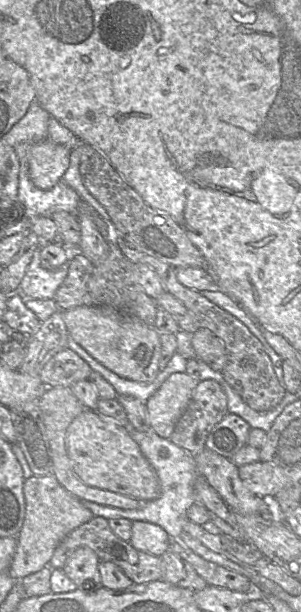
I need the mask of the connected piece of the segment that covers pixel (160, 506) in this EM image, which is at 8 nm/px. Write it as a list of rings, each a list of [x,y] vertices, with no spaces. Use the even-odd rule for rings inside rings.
[[[130,425],[129,433],[138,444],[142,454],[154,468],[160,482],[160,496],[154,500],[142,502],[138,509],[124,510],[110,506],[103,506],[88,500],[81,500],[94,516],[100,516],[107,520],[113,518],[124,518],[132,522],[144,521],[161,526],[175,540],[183,531],[184,523],[187,519],[187,511],[195,500],[194,482],[199,475],[198,467],[194,455],[176,446],[169,439],[160,437],[155,431],[141,432]]]

